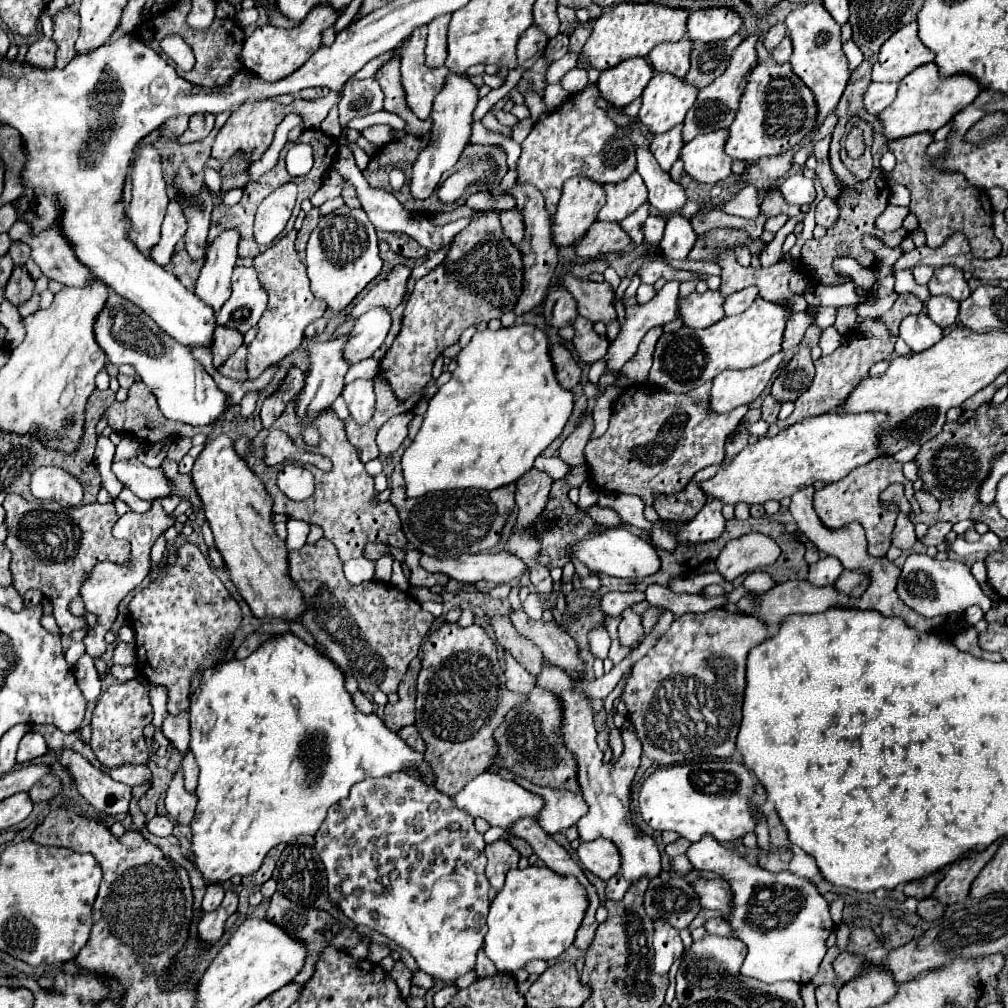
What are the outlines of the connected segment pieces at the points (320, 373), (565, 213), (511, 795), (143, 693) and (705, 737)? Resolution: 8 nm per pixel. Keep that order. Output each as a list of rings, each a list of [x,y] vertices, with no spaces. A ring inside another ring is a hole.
[[[309,336],[303,338],[303,344],[301,346],[309,354],[309,368],[307,368],[307,374],[305,374],[303,390],[297,396],[297,416],[299,418],[307,418],[307,420],[303,420],[307,426],[303,428],[301,438],[309,446],[317,446],[319,444],[319,430],[315,430],[313,420],[323,410],[327,410],[333,404],[333,400],[341,394],[341,390],[343,390],[343,376],[349,370],[347,362],[343,360],[343,354],[341,354],[345,342],[347,342],[347,336],[345,338],[339,338],[339,340],[333,340],[333,342],[321,342],[321,340],[315,340],[315,338],[309,338]]]
[[[587,178],[567,180],[551,224],[553,242],[557,246],[573,246],[595,222],[603,202],[605,192],[601,184]]]
[[[483,772],[483,774],[479,774],[479,778],[473,778],[471,782],[467,782],[467,786],[459,794],[451,796],[451,800],[465,814],[469,814],[473,818],[481,816],[491,826],[501,826],[501,828],[509,828],[513,822],[517,822],[519,818],[525,818],[525,816],[535,818],[537,812],[543,808],[543,800],[537,794],[531,794],[517,782],[503,780],[499,774],[491,774],[491,772]]]
[[[133,679],[126,683],[115,684],[101,694],[95,710],[93,710],[93,734],[91,734],[91,750],[97,760],[107,768],[119,768],[123,764],[147,764],[149,750],[145,744],[143,728],[151,724],[153,710],[149,702],[149,694],[145,686]]]
[[[721,608],[705,614],[685,614],[675,620],[659,642],[639,662],[635,662],[631,678],[623,690],[629,718],[643,744],[643,754],[663,766],[687,762],[699,756],[731,758],[743,718],[741,706],[745,694],[747,654],[767,638],[769,632],[763,620],[749,614],[731,614]]]

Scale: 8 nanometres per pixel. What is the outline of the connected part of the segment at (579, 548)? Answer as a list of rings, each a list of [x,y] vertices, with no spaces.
[[[621,528],[603,530],[595,538],[583,538],[571,550],[581,562],[587,564],[589,570],[597,570],[597,572],[603,572],[603,574],[609,574],[615,578],[627,578],[627,580],[647,578],[651,574],[657,574],[661,568],[661,560],[659,560],[655,546],[645,542],[641,536],[635,536],[635,534],[621,530]]]

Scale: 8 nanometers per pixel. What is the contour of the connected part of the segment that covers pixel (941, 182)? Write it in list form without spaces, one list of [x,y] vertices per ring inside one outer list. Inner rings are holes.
[[[929,132],[915,134],[909,138],[893,140],[889,144],[889,150],[897,158],[897,166],[891,172],[891,184],[903,184],[911,192],[911,204],[909,212],[917,216],[919,228],[925,232],[927,246],[939,248],[953,232],[963,230],[963,234],[971,242],[971,250],[975,258],[995,258],[1001,252],[1001,242],[995,238],[991,230],[991,202],[985,190],[975,188],[973,184],[967,184],[967,178],[959,172],[945,172],[933,166],[933,158],[927,154],[927,146],[933,142],[933,136]]]

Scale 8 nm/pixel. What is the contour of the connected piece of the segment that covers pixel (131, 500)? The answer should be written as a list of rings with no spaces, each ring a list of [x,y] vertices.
[[[124,488],[119,494],[118,497],[120,500],[124,501],[132,511],[138,513],[145,513],[147,512],[152,505],[153,501],[145,501],[141,500],[137,496],[135,496],[129,489]]]

